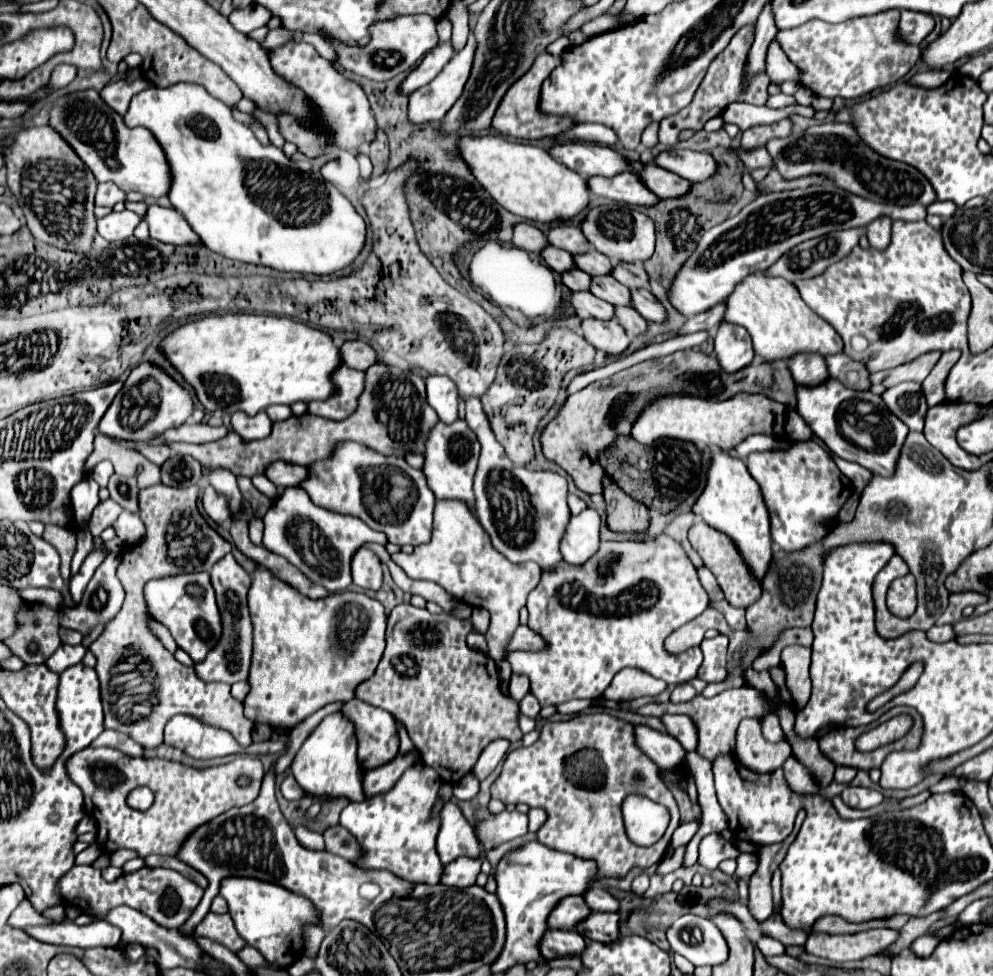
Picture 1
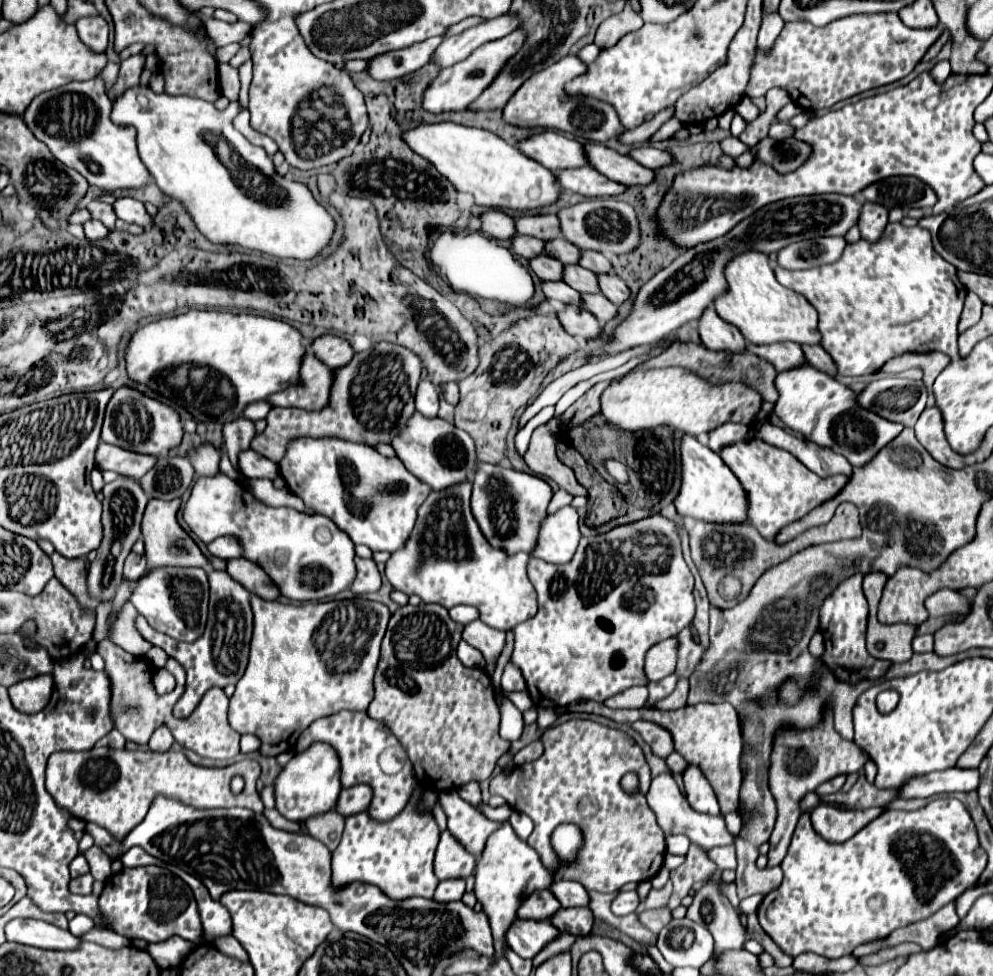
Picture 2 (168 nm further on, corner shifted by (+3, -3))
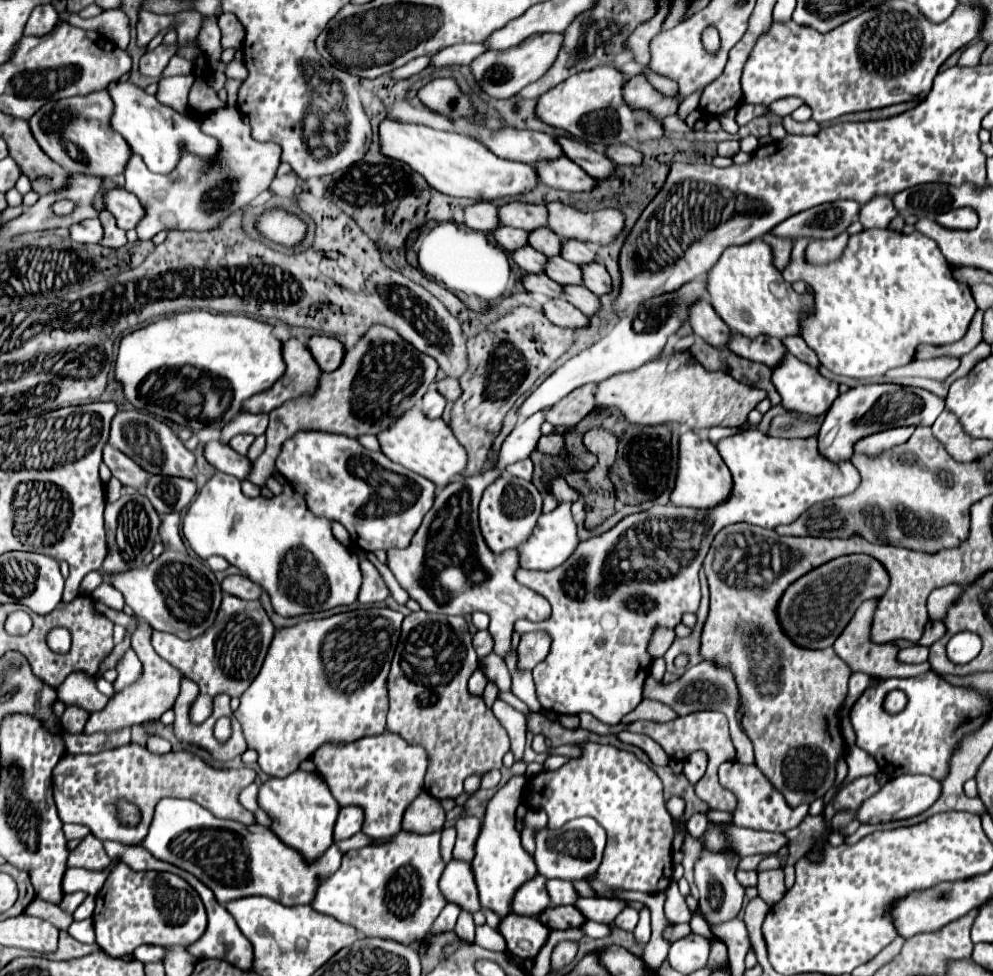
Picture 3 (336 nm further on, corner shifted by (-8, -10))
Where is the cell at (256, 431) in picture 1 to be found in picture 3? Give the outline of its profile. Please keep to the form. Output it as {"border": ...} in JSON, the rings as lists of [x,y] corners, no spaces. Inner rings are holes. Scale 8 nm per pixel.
{"border":[[[235,435],[229,441],[229,447],[233,447],[239,455],[247,455],[247,451],[249,451],[253,441],[255,441],[255,435]]]}

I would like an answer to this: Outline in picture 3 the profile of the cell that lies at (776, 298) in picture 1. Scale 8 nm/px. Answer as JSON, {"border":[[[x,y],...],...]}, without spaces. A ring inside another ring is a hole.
{"border":[[[755,239],[745,245],[731,245],[723,251],[723,257],[707,271],[705,287],[709,303],[717,315],[727,323],[727,327],[745,337],[769,335],[769,337],[789,337],[799,335],[799,309],[811,307],[813,297],[799,297],[793,287],[783,281],[781,273],[775,271],[771,261],[771,247],[763,239]]]}

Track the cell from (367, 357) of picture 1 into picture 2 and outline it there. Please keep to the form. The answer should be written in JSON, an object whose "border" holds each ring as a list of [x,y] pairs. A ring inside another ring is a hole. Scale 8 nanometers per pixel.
{"border":[[[320,336],[312,342],[312,352],[332,370],[344,368],[354,358],[354,348],[348,340],[338,336]]]}

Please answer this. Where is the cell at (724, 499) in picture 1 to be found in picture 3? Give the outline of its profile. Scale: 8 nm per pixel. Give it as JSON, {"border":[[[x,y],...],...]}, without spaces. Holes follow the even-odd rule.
{"border":[[[685,431],[679,437],[679,465],[677,465],[677,479],[671,491],[671,503],[681,507],[697,507],[697,509],[711,509],[731,493],[731,473],[723,459],[719,457],[717,447],[709,439],[701,439],[693,431]]]}

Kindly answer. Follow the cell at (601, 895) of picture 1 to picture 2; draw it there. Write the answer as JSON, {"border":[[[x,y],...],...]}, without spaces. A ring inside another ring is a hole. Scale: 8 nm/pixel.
{"border":[[[556,880],[556,886],[552,888],[552,894],[560,898],[562,908],[580,908],[590,904],[590,896],[580,886],[580,882],[570,882],[570,880]]]}

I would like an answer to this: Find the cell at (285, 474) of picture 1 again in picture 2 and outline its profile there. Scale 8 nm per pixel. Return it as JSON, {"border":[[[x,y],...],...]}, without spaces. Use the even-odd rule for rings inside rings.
{"border":[[[246,450],[244,454],[240,454],[240,470],[246,478],[268,478],[268,480],[280,478],[280,466],[256,454],[254,450]]]}

